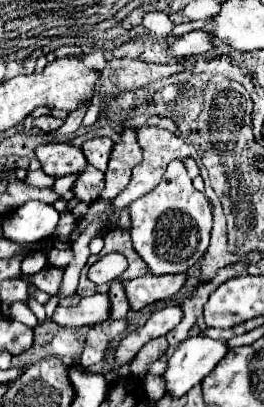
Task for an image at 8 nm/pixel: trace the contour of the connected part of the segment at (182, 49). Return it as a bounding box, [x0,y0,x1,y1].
[169,30,213,58]

